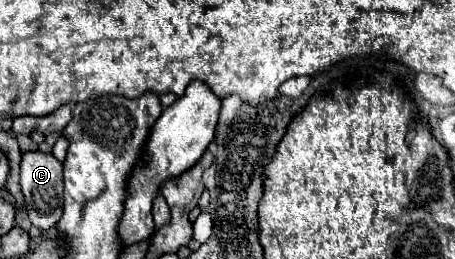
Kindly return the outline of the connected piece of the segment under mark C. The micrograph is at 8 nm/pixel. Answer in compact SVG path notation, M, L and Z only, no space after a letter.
M39 150L23 152L21 160L21 190L25 196L27 212L33 224L41 230L53 228L63 214L63 164L53 156Z

